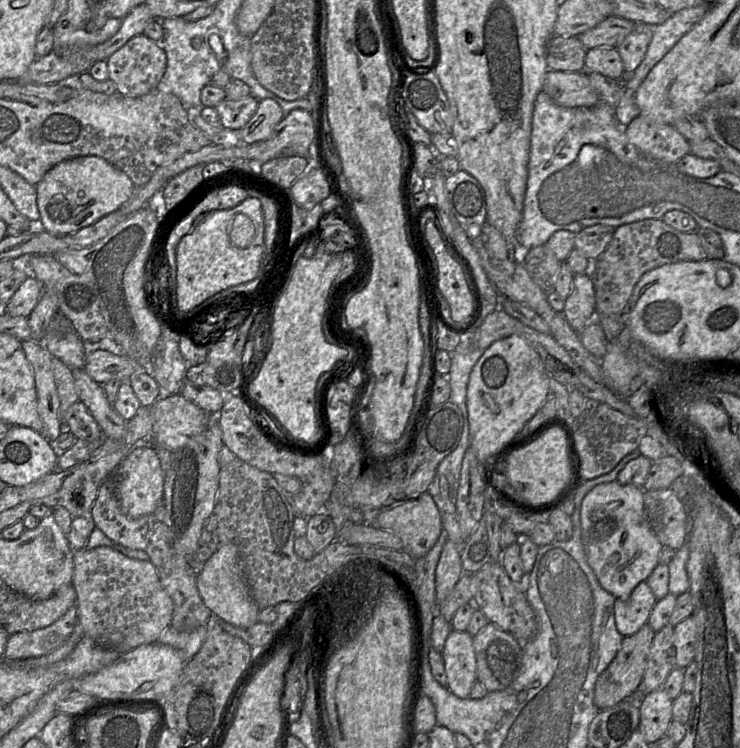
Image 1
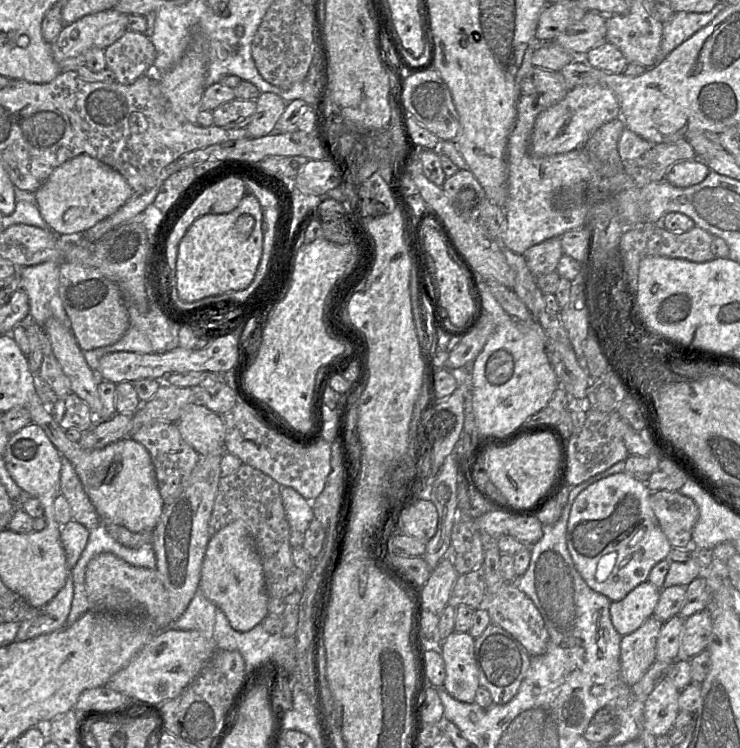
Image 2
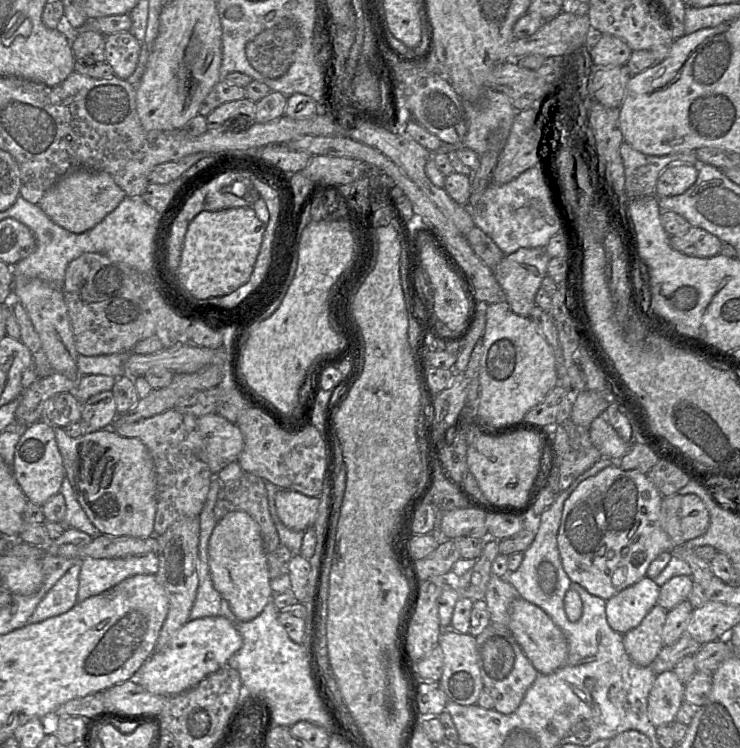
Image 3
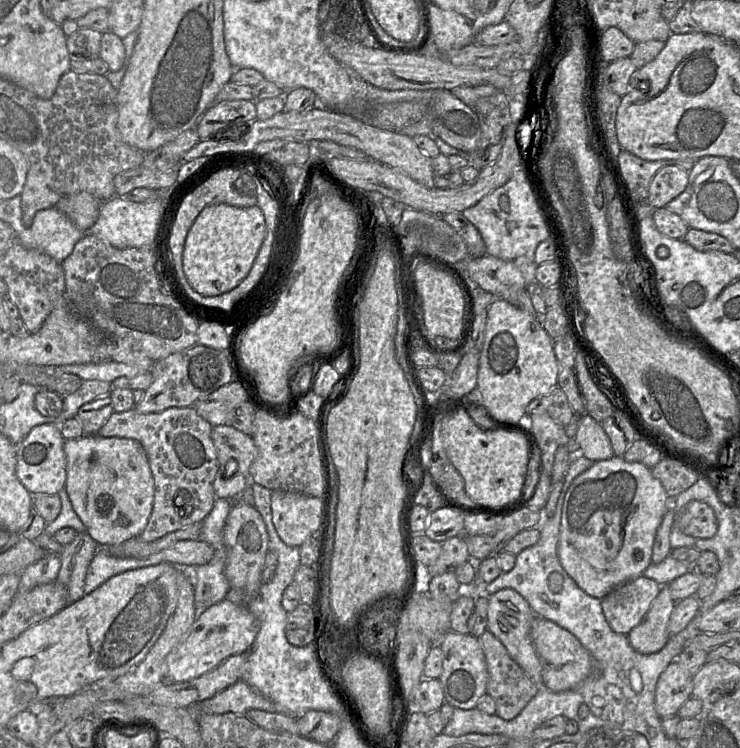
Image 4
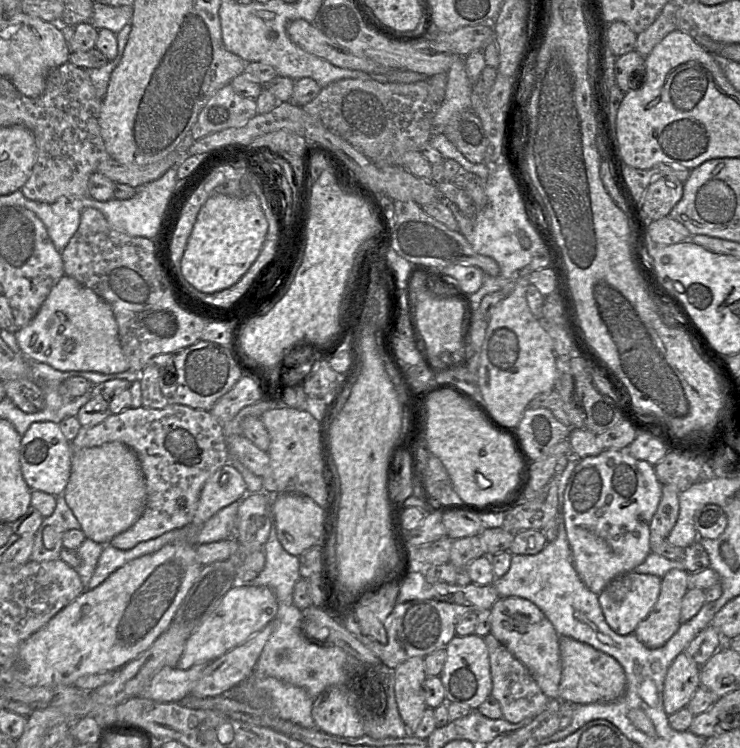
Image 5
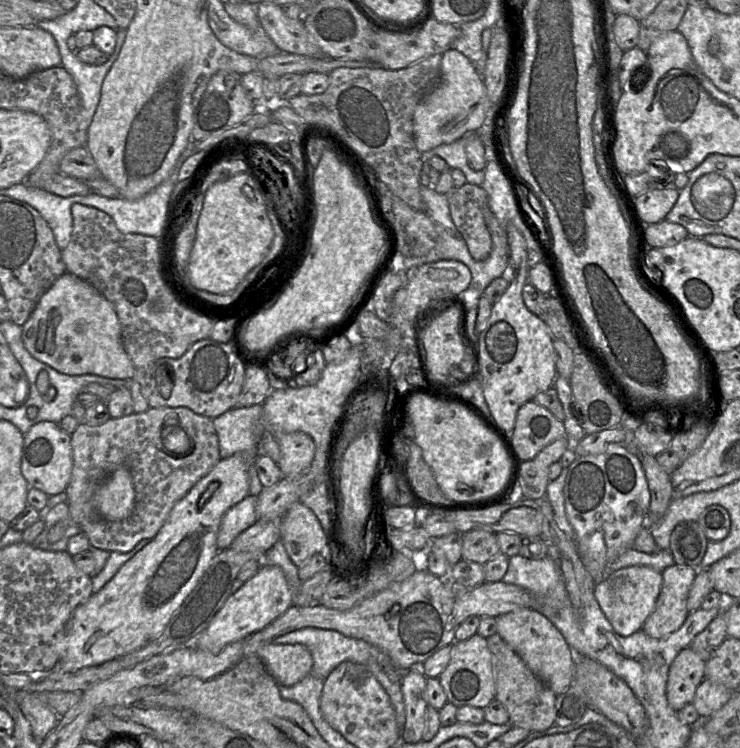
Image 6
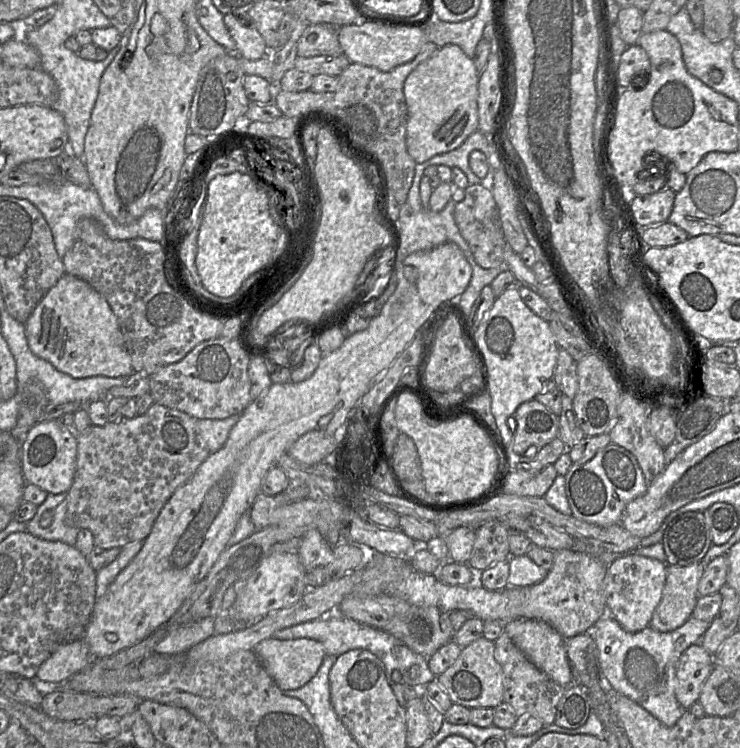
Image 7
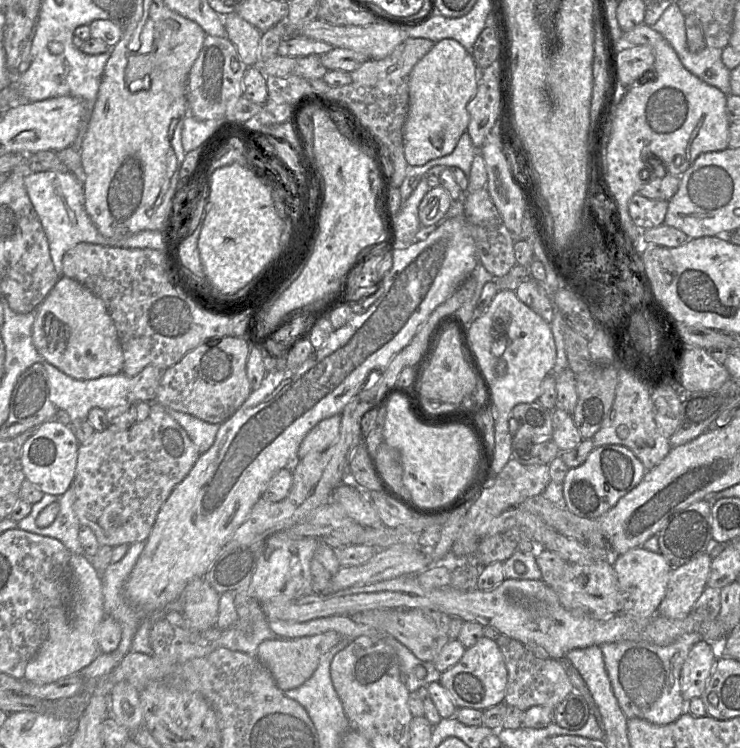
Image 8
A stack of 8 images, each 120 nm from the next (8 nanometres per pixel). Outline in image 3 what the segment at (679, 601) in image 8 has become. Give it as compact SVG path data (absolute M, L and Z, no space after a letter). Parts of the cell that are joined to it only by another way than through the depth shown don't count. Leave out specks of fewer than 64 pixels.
M656 604L634 629L623 635L629 658L641 667L650 666L662 650L662 628L668 611Z

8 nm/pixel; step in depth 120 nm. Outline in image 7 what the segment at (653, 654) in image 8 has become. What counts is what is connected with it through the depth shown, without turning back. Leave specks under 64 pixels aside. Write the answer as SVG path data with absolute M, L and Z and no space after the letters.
M606 609L605 613L596 621L589 632L593 637L597 649L599 671L612 692L621 694L651 713L665 726L676 724L684 713L675 695L676 671L682 653L692 644L699 642L710 627L711 622L690 617L682 626L670 631L660 632L648 626L635 633L625 631Z

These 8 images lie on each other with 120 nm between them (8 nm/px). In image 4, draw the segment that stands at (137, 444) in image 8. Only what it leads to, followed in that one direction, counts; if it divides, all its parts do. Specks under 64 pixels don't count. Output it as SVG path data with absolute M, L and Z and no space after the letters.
M172 407L149 414L135 409L113 412L97 432L101 437L134 439L147 453L154 479L154 503L147 526L136 538L153 542L168 533L201 523L210 513L216 499L213 482L219 471L212 428L193 407Z

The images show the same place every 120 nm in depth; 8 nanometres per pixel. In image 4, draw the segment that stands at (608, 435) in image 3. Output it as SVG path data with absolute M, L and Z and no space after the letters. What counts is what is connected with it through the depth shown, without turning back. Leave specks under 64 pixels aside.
M589 414L579 418L579 427L575 439L580 447L580 455L594 462L607 460L614 456L609 437L602 424Z

